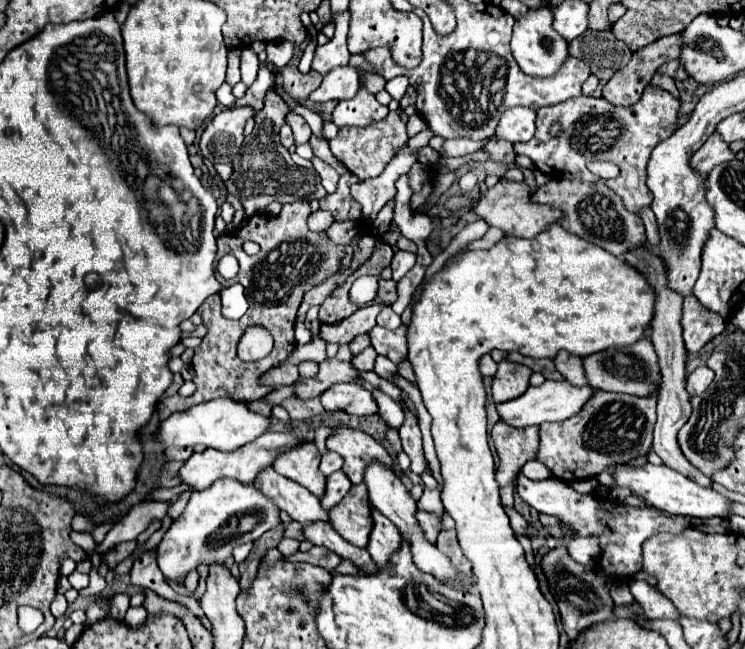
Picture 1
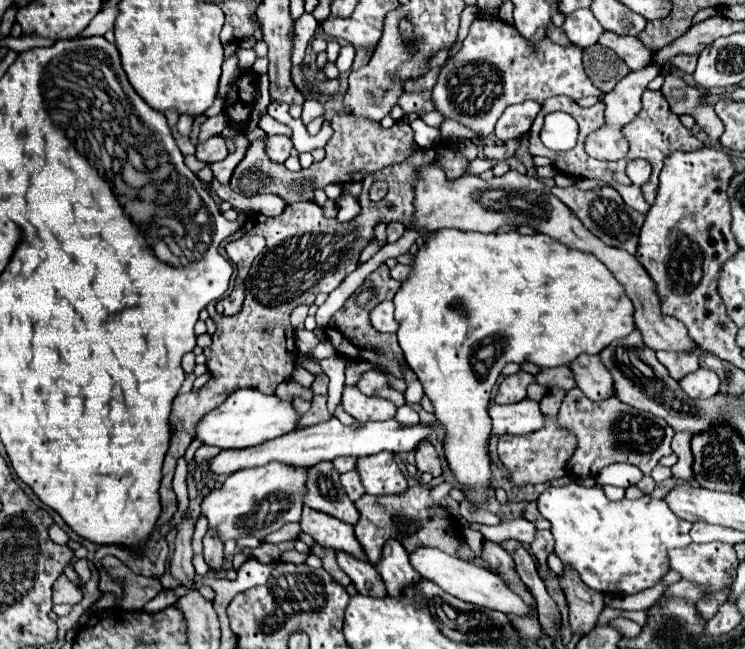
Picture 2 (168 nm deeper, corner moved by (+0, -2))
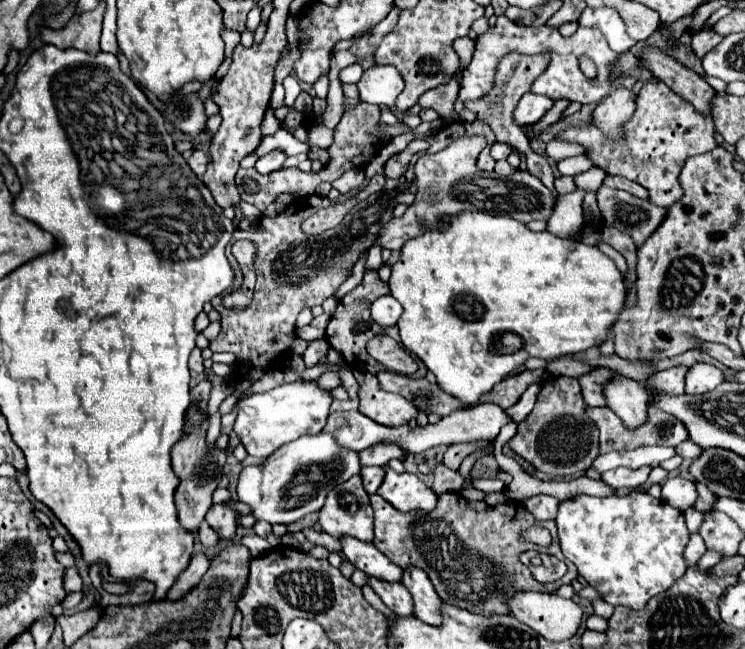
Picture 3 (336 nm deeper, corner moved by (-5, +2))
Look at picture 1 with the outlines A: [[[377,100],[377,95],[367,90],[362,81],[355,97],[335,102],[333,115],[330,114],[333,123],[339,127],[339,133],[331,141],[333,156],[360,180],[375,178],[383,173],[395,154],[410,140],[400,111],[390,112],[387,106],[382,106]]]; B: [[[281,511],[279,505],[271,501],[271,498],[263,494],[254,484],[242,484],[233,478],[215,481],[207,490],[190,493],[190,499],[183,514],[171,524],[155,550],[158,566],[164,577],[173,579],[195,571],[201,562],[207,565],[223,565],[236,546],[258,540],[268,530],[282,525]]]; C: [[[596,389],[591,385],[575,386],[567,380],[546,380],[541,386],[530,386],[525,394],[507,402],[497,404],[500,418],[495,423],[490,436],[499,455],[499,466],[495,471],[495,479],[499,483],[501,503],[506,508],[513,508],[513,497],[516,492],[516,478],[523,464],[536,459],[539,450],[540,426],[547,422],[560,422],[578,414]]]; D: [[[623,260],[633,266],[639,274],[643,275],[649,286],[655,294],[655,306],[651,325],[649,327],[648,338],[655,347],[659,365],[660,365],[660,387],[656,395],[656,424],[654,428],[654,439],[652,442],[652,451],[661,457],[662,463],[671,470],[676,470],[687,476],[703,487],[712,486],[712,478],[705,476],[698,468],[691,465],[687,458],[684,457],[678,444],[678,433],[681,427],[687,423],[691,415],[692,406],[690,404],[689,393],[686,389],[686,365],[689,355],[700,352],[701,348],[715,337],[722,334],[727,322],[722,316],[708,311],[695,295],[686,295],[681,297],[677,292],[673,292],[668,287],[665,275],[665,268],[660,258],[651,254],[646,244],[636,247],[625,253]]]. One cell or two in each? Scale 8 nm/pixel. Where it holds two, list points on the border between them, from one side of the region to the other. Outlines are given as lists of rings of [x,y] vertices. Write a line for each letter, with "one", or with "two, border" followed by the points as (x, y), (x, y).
A: two, border (389, 111), (384, 118), (366, 126), (339, 127)
B: one
C: two, border (500, 419), (512, 427), (539, 427)
D: two, border (684, 297), (680, 324), (684, 348), (688, 353)

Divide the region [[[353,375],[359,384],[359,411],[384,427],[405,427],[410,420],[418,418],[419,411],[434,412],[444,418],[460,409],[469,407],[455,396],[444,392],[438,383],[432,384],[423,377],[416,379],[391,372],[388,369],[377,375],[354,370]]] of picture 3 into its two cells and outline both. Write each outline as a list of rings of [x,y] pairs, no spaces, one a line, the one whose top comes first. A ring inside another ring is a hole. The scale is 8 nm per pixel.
[[[386,369],[378,373],[377,378],[383,390],[400,394],[405,400],[408,400],[408,403],[413,404],[418,411],[434,412],[434,414],[444,418],[460,409],[469,407],[455,396],[444,392],[438,383],[432,384],[423,377],[416,379]]]
[[[357,370],[353,371],[353,375],[359,384],[359,411],[367,418],[371,418],[377,424],[389,428],[405,427],[410,420],[418,418],[418,409],[413,404],[408,403],[408,400],[405,400],[400,394],[383,390],[378,382],[377,375]]]

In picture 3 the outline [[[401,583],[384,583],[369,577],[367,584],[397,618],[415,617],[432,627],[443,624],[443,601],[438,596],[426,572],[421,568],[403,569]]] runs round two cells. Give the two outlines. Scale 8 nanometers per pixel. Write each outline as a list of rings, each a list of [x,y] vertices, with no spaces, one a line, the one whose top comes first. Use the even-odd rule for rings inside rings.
[[[408,567],[403,571],[401,583],[412,594],[415,618],[432,627],[439,627],[443,624],[443,601],[433,588],[428,575],[421,568],[415,567]]]
[[[369,577],[368,583],[397,618],[415,617],[412,594],[402,583],[384,583]]]

